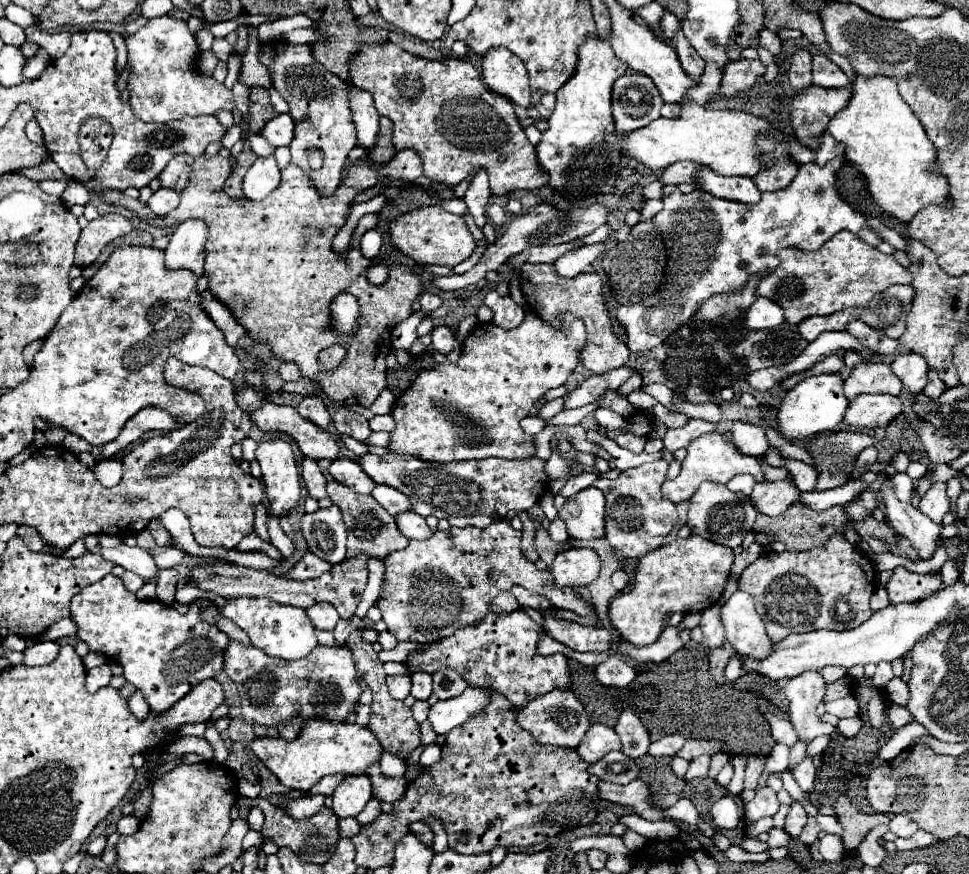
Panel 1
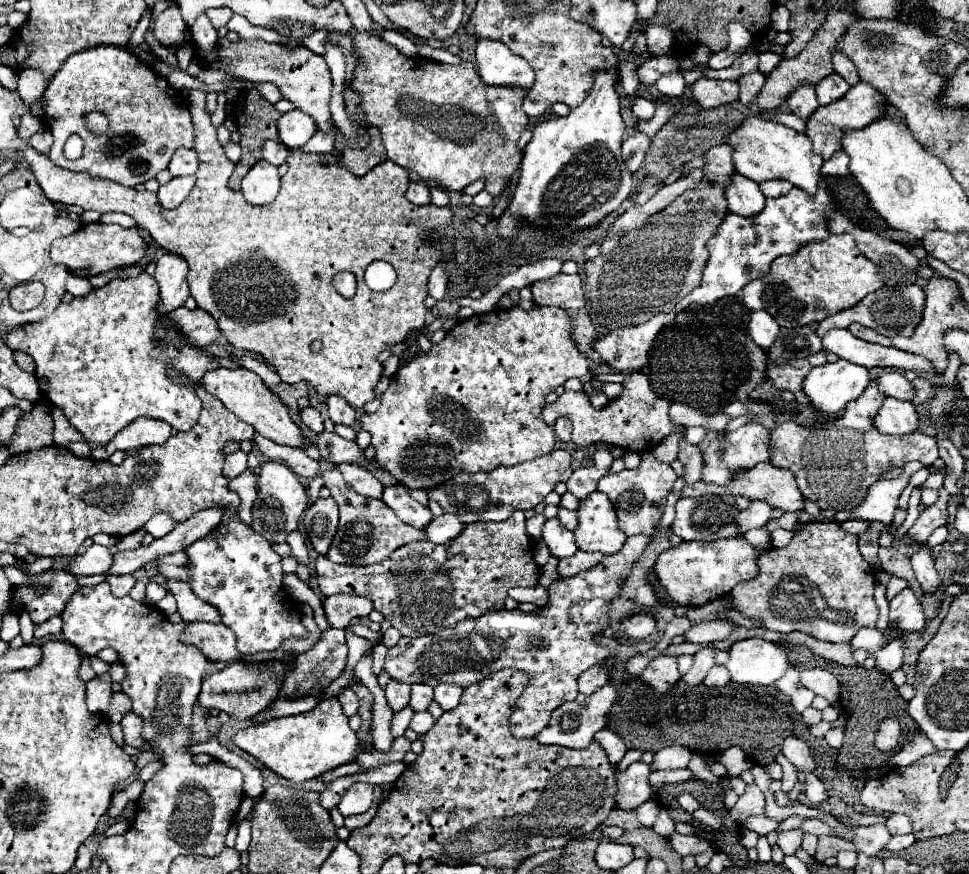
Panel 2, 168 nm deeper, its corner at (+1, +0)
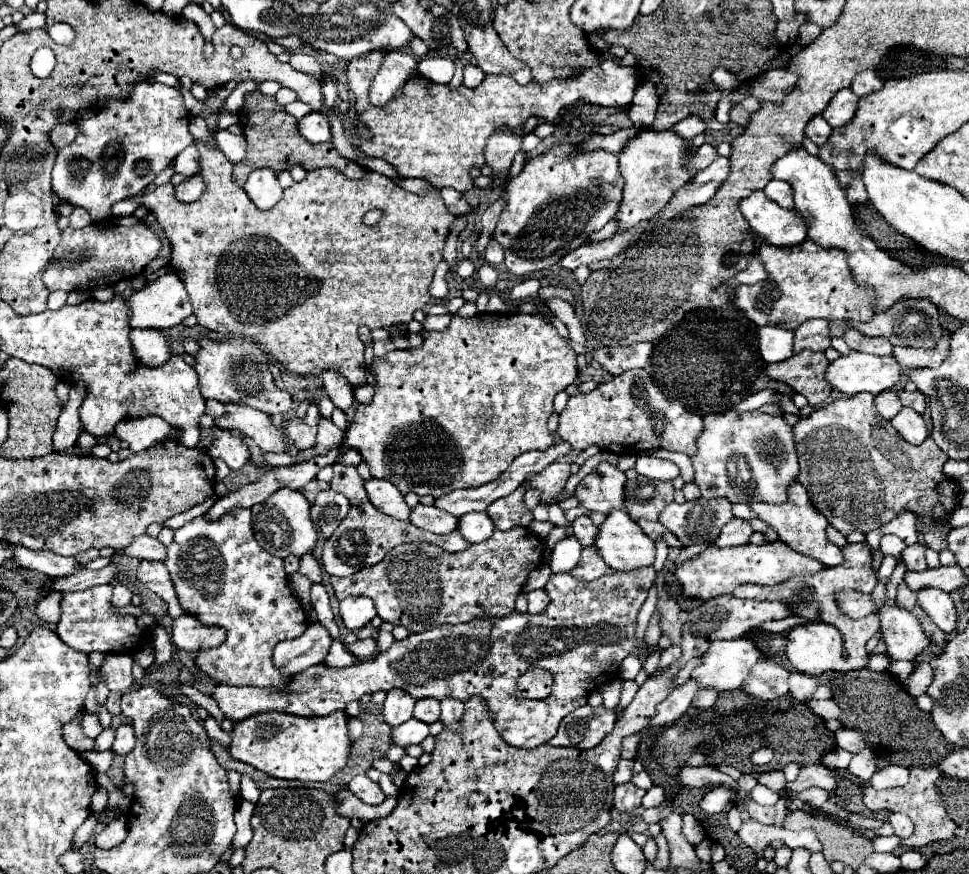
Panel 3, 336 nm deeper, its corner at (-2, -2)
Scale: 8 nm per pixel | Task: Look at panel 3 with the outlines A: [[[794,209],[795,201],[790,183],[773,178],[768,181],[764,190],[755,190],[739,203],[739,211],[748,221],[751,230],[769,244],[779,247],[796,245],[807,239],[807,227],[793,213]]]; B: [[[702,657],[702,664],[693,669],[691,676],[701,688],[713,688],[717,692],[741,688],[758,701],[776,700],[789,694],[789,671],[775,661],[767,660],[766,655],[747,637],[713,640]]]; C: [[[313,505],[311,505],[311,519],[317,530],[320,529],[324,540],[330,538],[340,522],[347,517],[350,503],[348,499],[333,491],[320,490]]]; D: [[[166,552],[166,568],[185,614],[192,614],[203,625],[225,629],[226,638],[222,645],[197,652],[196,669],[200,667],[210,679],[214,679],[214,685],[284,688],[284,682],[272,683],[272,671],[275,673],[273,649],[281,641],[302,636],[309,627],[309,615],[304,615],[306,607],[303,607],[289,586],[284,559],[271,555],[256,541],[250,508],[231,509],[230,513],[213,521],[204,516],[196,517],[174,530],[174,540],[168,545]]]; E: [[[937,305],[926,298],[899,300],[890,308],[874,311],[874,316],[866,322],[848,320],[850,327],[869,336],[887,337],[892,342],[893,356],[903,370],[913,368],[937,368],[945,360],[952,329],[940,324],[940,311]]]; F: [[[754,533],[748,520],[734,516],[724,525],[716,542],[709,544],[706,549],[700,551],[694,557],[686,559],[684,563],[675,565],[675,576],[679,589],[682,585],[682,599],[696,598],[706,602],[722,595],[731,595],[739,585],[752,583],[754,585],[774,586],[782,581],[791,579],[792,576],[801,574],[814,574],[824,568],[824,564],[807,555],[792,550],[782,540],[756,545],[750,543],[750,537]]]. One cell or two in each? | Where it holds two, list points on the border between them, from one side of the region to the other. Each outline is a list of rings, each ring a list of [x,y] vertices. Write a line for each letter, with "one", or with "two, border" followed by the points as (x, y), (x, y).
A: two, border (763, 190), (767, 196), (783, 208), (792, 210)
B: two, border (767, 660), (758, 662), (751, 669), (748, 673), (748, 678), (741, 688)
C: one
D: one
E: two, border (943, 326), (936, 343), (930, 348), (903, 345), (893, 346)
F: two, border (749, 542), (724, 547), (718, 547), (713, 543)

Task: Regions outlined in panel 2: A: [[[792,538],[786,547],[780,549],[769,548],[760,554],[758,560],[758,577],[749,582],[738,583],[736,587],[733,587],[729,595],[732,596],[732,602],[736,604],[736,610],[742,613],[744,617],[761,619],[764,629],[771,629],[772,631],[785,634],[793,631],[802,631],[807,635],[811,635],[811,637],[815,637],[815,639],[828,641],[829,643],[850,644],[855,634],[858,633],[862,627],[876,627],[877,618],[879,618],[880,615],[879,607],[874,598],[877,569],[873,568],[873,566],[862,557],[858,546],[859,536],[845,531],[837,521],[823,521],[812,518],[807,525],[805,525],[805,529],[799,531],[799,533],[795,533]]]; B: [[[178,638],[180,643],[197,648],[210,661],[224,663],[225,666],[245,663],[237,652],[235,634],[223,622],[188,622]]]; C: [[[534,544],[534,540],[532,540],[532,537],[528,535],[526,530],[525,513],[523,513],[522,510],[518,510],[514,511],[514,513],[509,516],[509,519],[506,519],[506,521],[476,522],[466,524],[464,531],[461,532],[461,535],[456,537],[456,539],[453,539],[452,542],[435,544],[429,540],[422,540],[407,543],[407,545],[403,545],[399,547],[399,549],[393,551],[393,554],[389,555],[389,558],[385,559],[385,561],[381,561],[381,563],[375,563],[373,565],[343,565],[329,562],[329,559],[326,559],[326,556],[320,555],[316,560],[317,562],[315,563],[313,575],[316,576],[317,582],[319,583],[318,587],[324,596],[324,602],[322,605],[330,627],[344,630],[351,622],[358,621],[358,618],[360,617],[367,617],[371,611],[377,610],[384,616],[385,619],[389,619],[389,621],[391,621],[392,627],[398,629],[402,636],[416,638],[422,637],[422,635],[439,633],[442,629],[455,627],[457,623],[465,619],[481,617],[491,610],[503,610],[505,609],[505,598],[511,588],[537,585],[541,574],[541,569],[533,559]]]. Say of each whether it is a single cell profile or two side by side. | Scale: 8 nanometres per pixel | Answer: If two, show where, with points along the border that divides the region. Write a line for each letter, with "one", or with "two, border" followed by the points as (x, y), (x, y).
A: one
B: one
C: two, border (324, 598), (339, 592), (353, 592), (360, 596), (365, 596), (372, 603), (374, 609)

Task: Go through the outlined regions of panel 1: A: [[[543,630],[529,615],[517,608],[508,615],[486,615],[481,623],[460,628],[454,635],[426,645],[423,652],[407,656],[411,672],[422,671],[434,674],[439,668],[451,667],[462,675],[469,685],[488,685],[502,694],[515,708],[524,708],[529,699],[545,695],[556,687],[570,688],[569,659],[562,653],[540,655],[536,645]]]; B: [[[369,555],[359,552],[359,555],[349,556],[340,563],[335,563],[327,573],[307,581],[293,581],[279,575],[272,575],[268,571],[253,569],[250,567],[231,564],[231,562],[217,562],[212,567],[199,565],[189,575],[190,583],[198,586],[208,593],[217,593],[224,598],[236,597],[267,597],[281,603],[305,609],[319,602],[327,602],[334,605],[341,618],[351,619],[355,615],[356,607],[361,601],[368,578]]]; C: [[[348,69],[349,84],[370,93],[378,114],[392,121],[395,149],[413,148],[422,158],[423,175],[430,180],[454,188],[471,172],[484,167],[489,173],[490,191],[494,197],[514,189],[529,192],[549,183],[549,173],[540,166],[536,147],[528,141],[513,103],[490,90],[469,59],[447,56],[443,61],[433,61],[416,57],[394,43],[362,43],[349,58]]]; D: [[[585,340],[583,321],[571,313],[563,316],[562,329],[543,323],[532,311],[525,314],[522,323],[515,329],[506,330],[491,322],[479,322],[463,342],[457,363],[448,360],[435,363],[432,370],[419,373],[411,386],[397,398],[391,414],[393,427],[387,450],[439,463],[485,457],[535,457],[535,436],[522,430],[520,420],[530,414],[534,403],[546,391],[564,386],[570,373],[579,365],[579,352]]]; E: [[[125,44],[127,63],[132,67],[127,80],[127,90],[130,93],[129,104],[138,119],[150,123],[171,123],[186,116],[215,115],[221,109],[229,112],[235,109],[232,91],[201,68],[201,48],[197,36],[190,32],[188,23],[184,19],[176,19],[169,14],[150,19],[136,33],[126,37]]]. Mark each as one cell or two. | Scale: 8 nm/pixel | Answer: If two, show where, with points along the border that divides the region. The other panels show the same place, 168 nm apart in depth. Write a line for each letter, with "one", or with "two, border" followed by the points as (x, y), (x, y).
A: one
B: one
C: one
D: one
E: one

